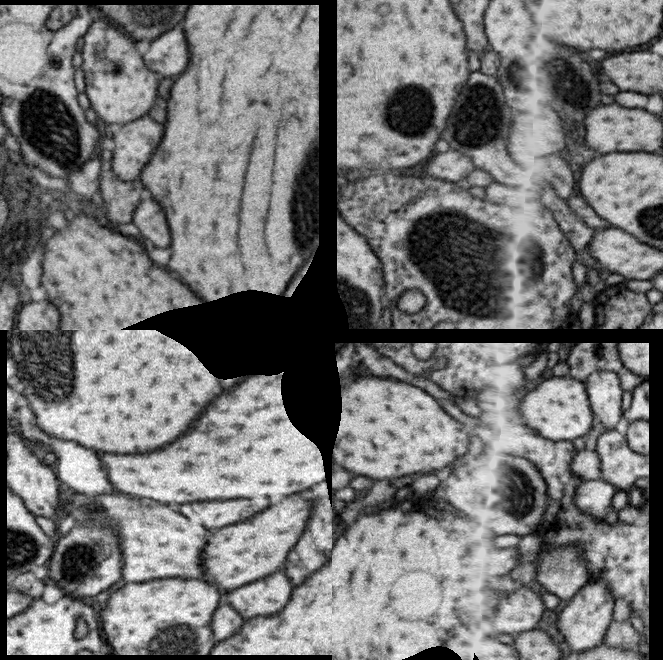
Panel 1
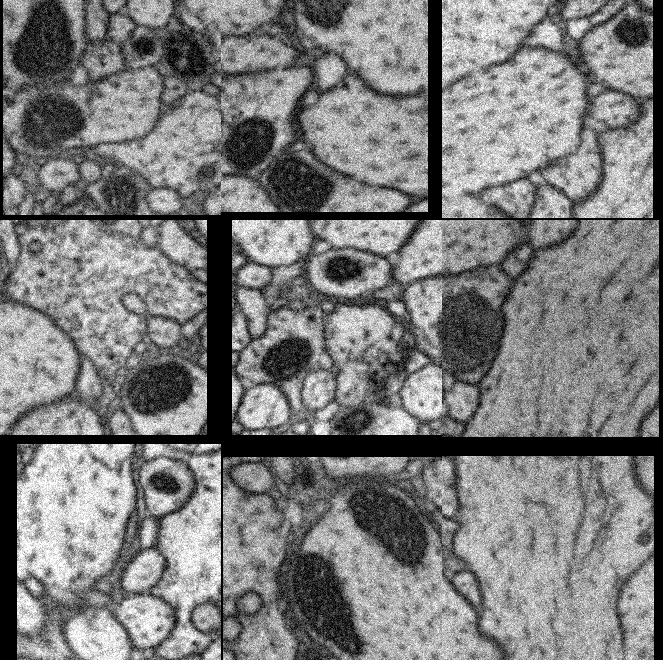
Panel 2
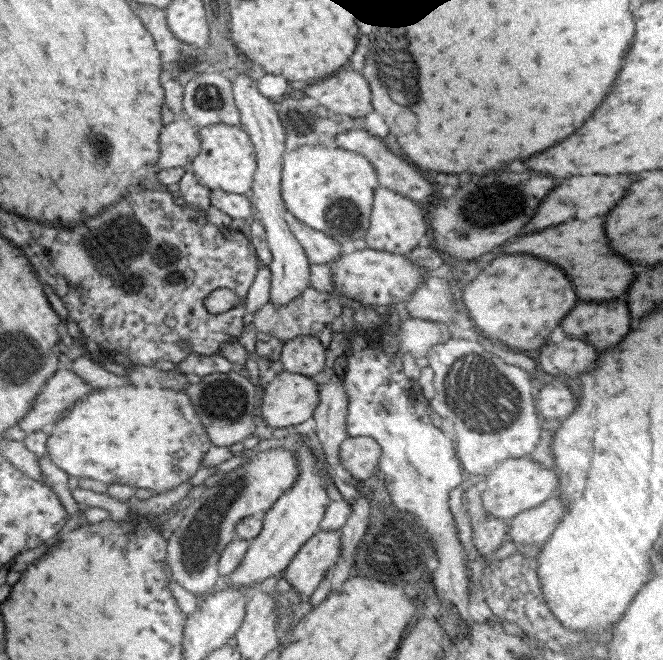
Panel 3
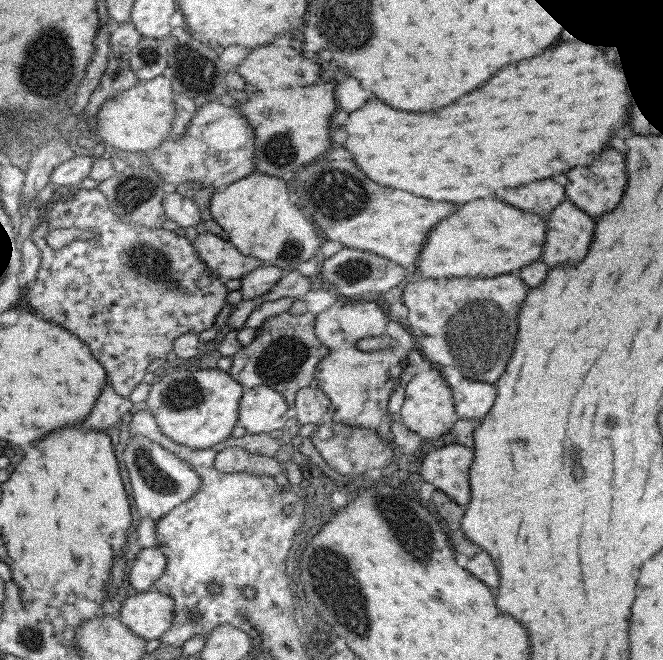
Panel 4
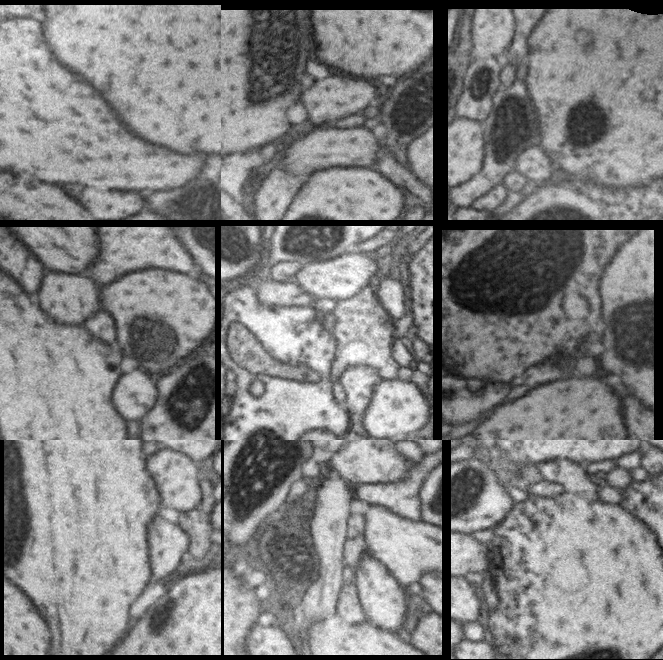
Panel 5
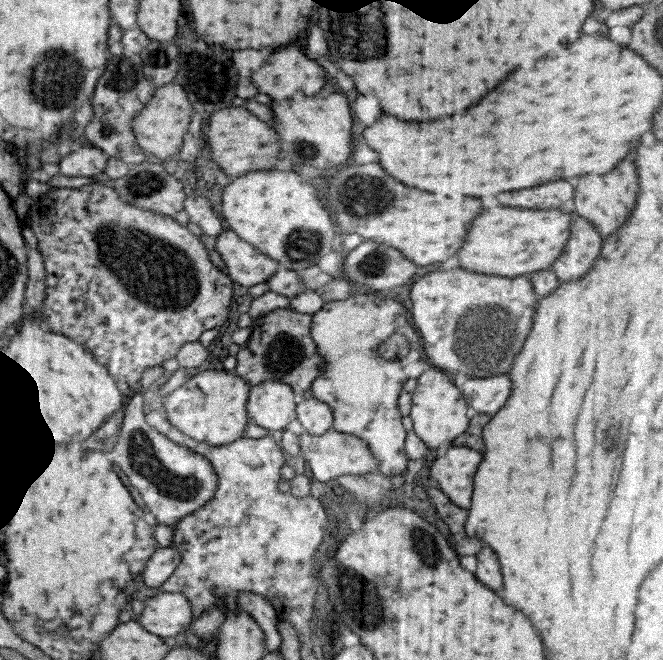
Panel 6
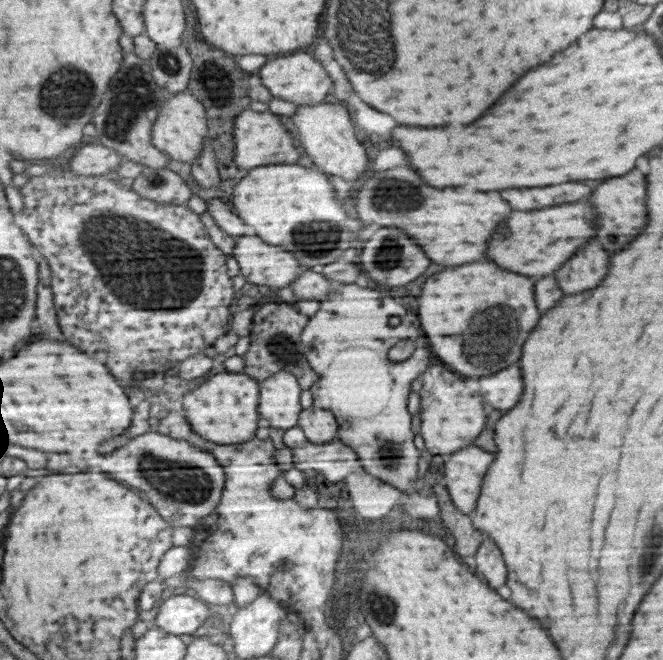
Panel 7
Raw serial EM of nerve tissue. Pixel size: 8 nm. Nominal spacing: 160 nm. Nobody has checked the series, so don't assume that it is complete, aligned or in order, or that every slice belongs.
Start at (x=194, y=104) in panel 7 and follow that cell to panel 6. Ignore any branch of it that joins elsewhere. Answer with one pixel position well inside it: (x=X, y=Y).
(x=159, y=129)

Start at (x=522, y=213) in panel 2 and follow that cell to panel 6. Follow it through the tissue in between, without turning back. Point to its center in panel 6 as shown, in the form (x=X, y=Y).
(x=550, y=196)

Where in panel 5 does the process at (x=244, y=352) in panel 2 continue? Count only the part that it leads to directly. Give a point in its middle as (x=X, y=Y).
(x=365, y=333)

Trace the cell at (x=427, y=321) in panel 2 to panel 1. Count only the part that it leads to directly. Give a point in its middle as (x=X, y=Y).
(x=160, y=630)

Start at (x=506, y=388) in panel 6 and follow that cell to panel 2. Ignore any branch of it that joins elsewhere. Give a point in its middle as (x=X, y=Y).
(x=462, y=399)

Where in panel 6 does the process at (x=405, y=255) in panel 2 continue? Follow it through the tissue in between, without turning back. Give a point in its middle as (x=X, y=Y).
(x=506, y=242)

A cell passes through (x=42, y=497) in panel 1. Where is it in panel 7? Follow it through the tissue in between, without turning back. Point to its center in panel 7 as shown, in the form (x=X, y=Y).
(x=325, y=133)

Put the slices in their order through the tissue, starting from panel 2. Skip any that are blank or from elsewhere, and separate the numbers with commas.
2, 4, 6, 7, 1, 5, 3

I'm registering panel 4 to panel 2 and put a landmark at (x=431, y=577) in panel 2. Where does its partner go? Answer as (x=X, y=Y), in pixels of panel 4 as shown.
(x=429, y=560)

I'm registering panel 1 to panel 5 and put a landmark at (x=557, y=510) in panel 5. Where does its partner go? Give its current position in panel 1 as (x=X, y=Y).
(x=429, y=533)

